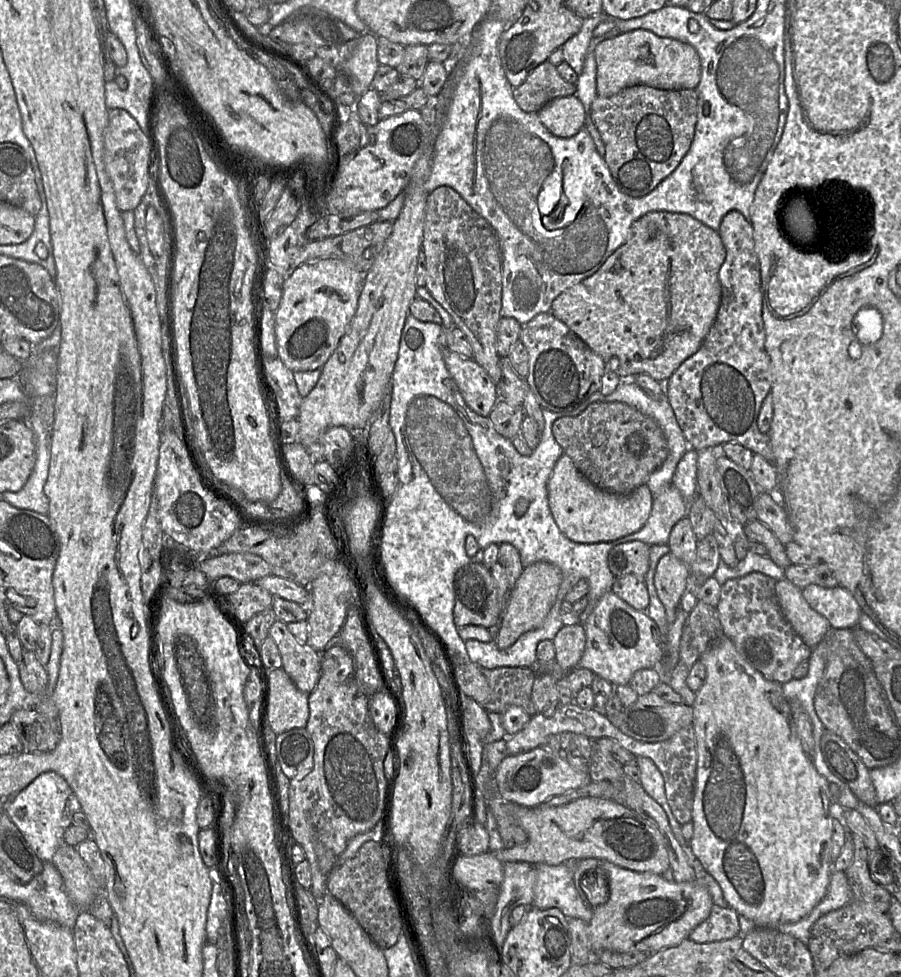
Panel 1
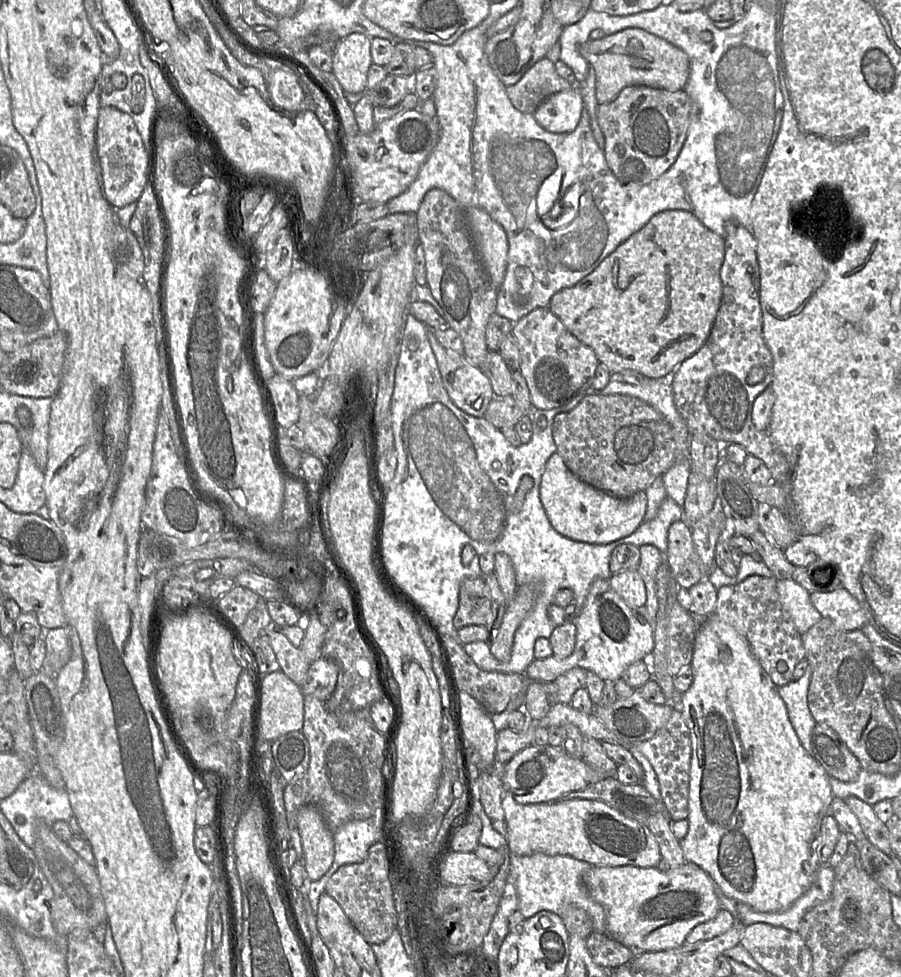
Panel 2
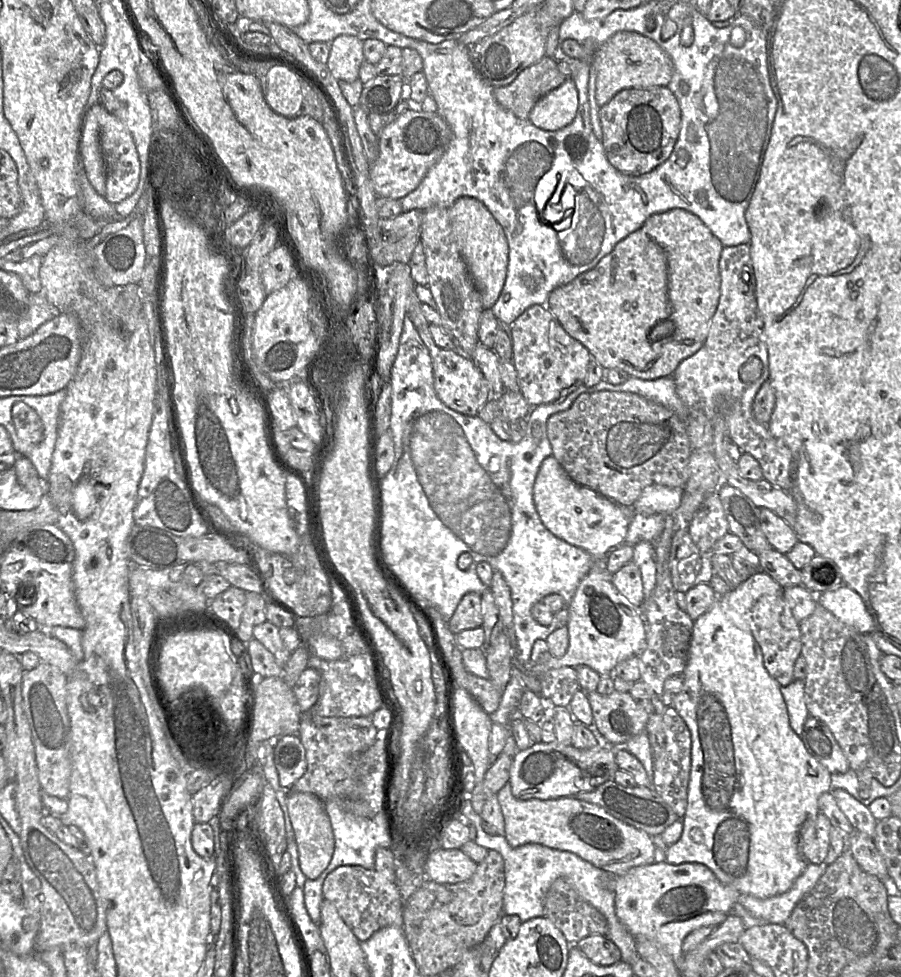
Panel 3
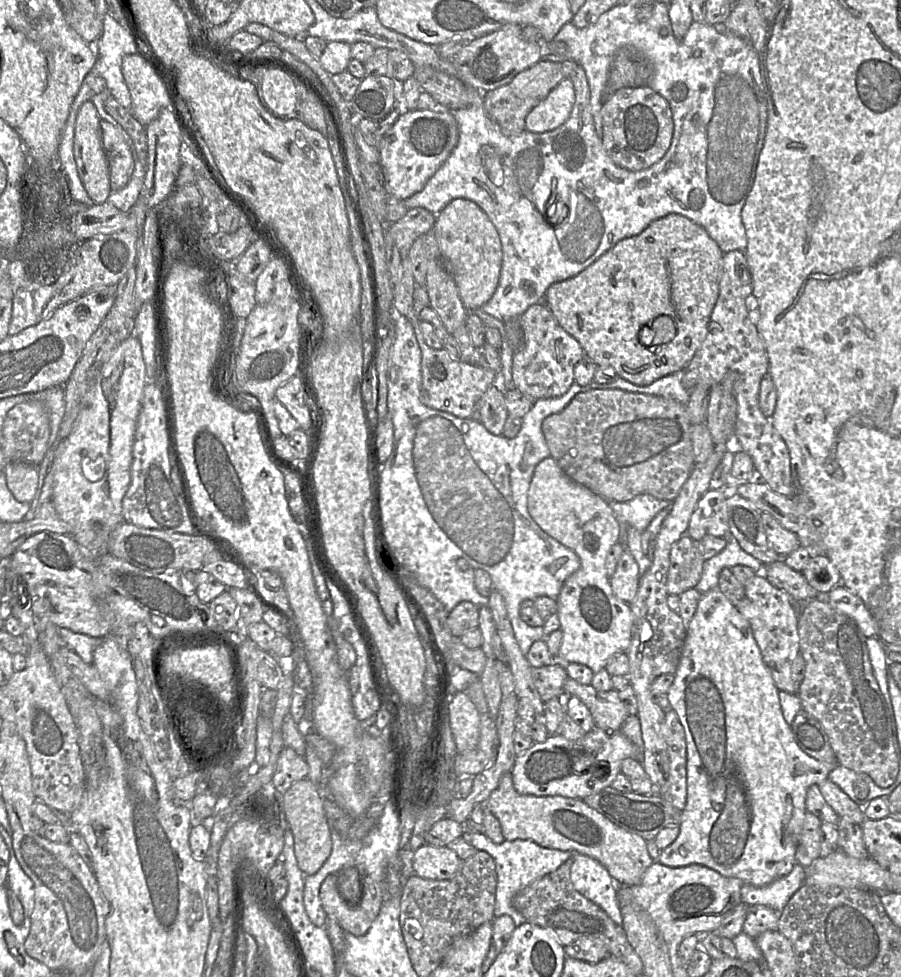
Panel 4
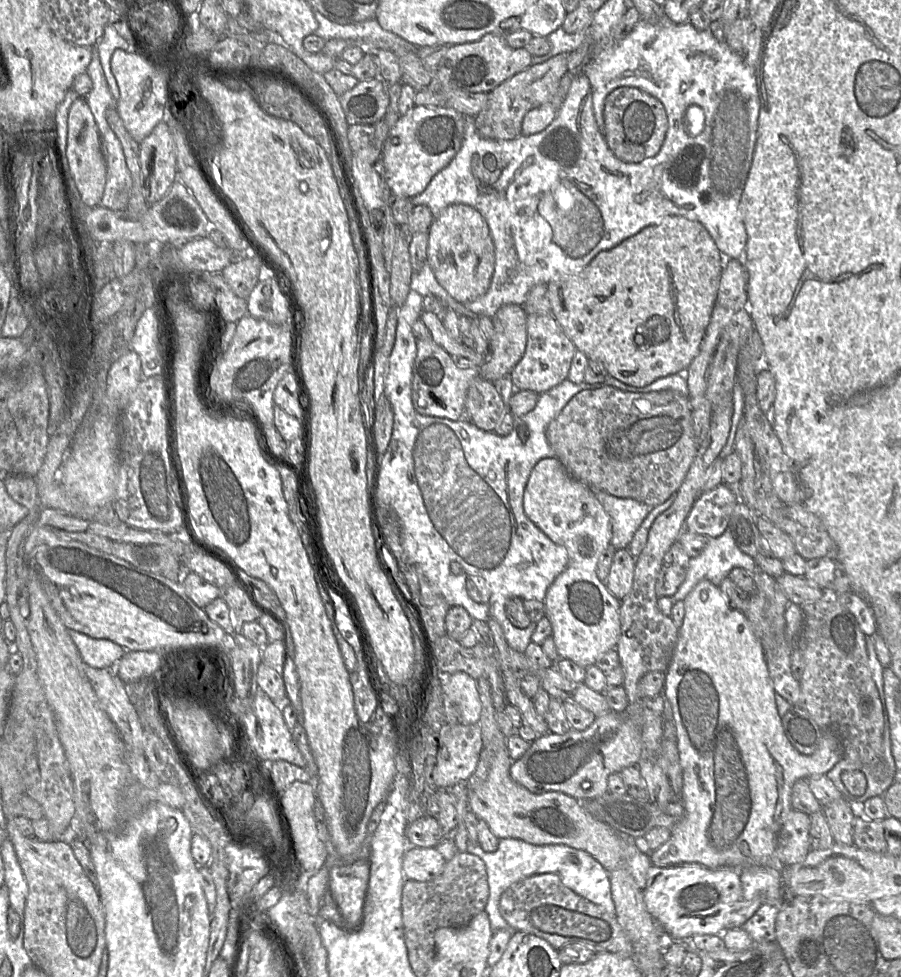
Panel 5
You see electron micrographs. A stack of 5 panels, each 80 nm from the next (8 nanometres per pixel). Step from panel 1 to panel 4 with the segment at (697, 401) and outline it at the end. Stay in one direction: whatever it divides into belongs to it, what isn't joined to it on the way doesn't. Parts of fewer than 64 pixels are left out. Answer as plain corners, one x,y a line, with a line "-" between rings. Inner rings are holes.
740,250
723,255
719,295
710,316
707,334
680,378
684,388
690,391
699,382
707,382
712,387
729,372
738,373
734,383
737,402
734,437
737,447
753,459
759,480
778,494
794,497
789,449
773,427
771,418
764,416
759,407
760,383
769,374
769,360
756,325
752,274
746,252

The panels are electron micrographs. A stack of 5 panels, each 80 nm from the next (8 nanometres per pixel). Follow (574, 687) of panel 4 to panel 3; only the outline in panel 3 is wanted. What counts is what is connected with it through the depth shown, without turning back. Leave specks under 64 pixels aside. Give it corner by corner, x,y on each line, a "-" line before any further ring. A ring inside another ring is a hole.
597,691
587,694
591,706
594,724
588,727
603,742
610,745
624,745
634,736
646,731
647,711
637,704
629,693
613,691
609,695
601,695

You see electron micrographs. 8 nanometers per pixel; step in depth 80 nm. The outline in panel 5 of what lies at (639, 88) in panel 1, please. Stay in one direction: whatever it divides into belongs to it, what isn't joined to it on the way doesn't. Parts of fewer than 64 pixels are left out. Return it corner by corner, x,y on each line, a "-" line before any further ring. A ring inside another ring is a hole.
619,87
605,99
605,139
613,154
625,163
640,163
660,151
668,129
663,104
654,96
634,87

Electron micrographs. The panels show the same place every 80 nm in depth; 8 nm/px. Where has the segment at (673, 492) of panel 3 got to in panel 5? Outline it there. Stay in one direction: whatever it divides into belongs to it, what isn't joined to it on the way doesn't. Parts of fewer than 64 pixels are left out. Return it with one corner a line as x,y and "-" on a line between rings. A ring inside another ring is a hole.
594,490
594,494
611,521
610,544
617,550
627,549
635,532
653,508
635,499
612,496
600,490

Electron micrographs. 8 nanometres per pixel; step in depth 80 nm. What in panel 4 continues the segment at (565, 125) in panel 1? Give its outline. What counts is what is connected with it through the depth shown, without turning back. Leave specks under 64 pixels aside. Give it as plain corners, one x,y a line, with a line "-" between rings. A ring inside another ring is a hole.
564,78
549,95
526,116
525,130
542,133
563,125
572,112
575,102
574,85

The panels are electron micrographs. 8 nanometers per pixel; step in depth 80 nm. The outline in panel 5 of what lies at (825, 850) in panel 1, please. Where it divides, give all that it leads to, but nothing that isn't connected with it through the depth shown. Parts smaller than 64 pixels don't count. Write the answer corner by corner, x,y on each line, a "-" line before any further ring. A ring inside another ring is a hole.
709,580
700,581
687,594
684,602
685,615
683,624
678,631
678,639
673,657
666,671
664,695
671,704
673,720
677,730
677,745
683,772
683,788
681,802
685,809
683,820
671,833
670,839
650,854
652,865
658,867
677,866
681,864
700,864
706,868
734,868
740,870
747,866
776,866
779,861
775,858
775,851
780,831
787,820
791,805
791,793
794,783
799,779
809,779
812,776
824,775
831,770
843,756
842,744
832,731
823,730
822,738
817,750
811,755
801,754
790,743
785,735
781,717
778,714
775,689
769,675
764,651
760,640
756,637
751,624
742,611
734,608
719,587

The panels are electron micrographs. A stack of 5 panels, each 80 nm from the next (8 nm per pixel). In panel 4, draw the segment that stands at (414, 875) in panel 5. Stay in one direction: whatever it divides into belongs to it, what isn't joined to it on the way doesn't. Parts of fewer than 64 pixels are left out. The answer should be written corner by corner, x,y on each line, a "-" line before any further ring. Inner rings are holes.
421,845
413,856
414,874
431,880
453,878
462,868
463,860
446,846

